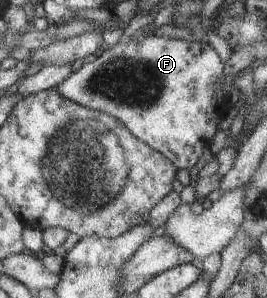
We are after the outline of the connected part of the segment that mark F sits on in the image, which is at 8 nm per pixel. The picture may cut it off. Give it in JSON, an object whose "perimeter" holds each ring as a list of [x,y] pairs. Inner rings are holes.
{"perimeter":[[[138,33],[129,41],[105,46],[101,55],[93,56],[89,62],[84,60],[56,88],[67,100],[123,122],[139,141],[168,157],[177,171],[190,170],[203,155],[205,147],[212,144],[219,122],[232,108],[231,101],[223,92],[224,67],[224,61],[208,43],[154,35],[141,36]]]}

